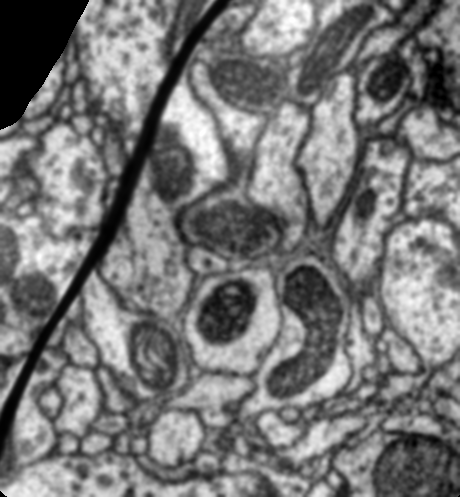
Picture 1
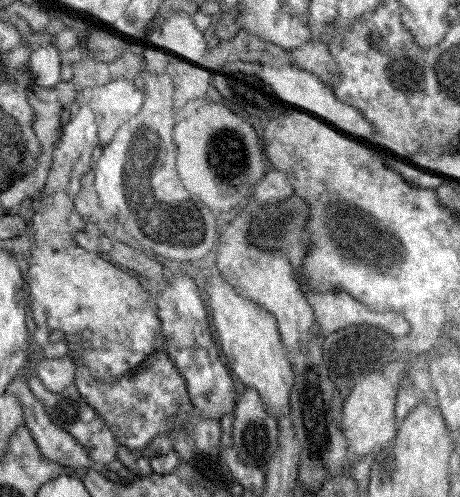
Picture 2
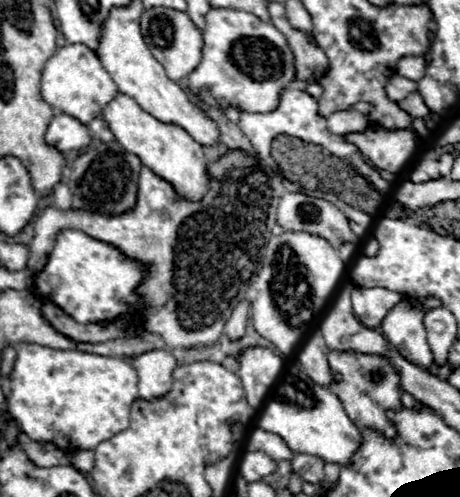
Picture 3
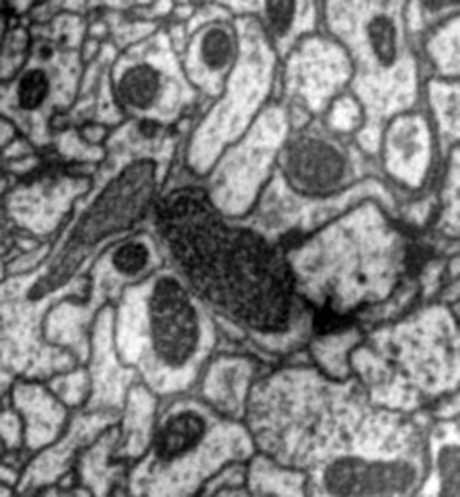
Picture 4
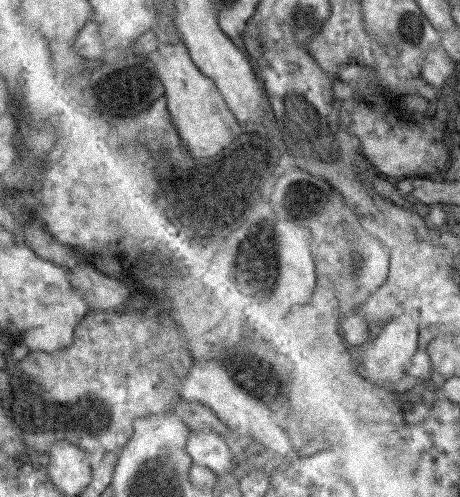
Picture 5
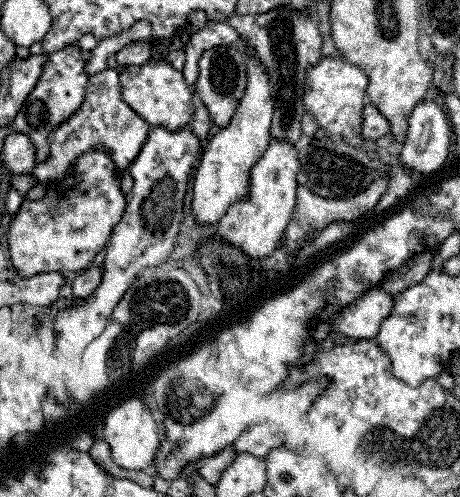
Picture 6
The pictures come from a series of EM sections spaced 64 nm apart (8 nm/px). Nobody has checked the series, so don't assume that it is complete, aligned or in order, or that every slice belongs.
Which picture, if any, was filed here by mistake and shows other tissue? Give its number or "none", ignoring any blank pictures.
none

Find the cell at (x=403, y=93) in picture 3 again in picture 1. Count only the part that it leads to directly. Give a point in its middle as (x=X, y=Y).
(x=454, y=192)

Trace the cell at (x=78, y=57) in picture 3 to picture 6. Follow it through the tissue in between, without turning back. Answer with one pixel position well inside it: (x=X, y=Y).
(x=333, y=92)

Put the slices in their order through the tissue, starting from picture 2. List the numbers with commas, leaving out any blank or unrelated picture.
2, 1, 6, 5, 4, 3

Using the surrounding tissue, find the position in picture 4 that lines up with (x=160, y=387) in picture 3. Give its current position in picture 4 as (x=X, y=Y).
(x=327, y=374)

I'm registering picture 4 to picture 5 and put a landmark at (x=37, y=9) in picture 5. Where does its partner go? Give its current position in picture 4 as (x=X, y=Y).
(x=404, y=84)

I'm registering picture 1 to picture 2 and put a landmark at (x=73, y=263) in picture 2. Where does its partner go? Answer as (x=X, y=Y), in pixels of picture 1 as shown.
(x=414, y=335)

